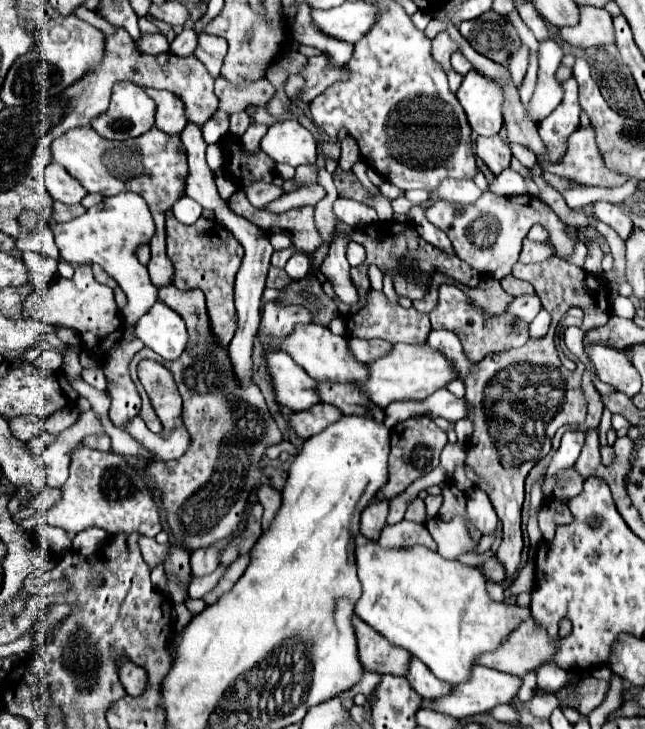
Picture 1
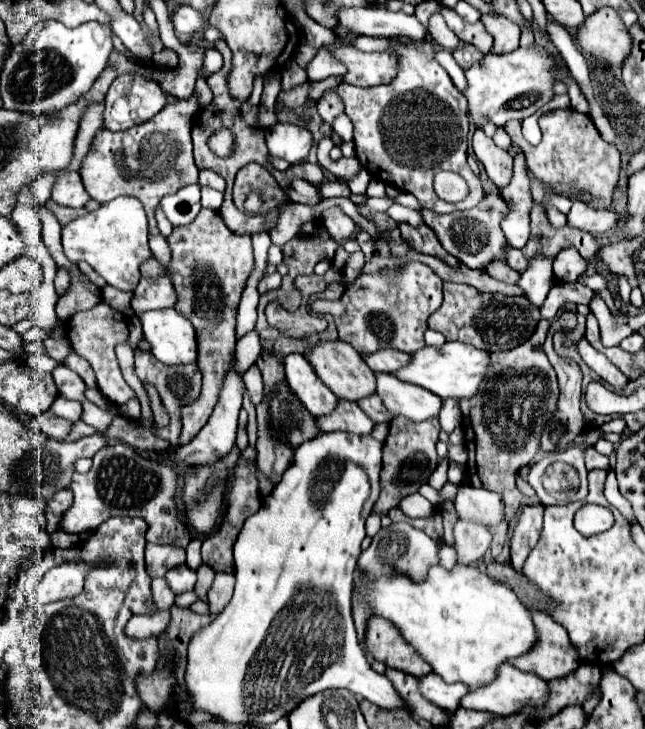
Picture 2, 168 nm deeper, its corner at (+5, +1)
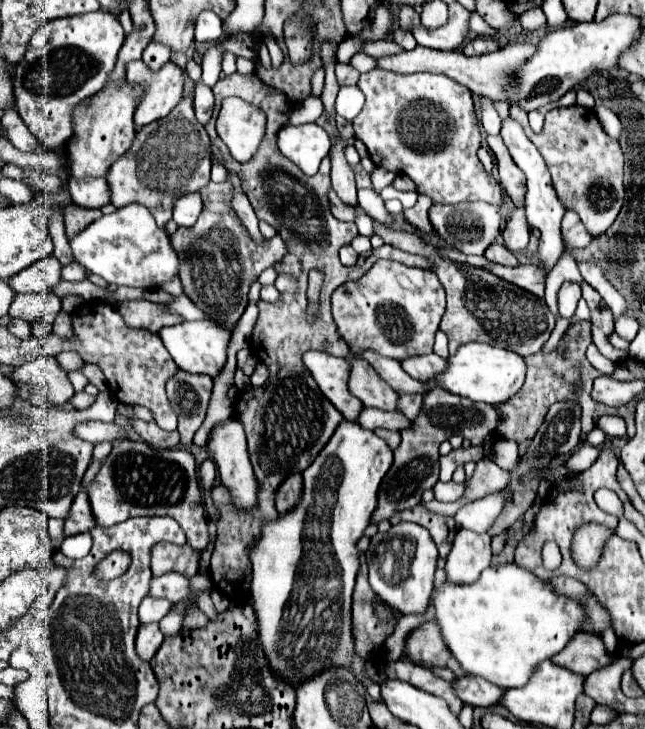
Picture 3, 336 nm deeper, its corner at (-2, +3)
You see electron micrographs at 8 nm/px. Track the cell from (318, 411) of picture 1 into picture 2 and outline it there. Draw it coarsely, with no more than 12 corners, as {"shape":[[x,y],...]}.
{"shape":[[340,400],[318,418],[320,432],[342,430],[364,436],[376,422],[356,402]]}

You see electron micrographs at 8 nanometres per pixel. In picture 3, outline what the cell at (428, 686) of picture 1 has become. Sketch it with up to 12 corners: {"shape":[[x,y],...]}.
{"shape":[[477,676],[453,680],[455,696],[469,706],[493,706],[503,688]]}

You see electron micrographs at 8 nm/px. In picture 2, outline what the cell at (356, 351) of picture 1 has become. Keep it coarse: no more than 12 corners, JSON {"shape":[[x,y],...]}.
{"shape":[[394,348],[364,356],[374,372],[396,372],[410,362],[410,354]]}

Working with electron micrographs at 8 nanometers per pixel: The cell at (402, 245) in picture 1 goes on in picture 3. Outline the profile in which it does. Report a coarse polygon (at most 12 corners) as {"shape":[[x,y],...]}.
{"shape":[[421,194],[413,208],[405,210],[405,220],[427,236],[437,236],[429,216],[429,198]]}

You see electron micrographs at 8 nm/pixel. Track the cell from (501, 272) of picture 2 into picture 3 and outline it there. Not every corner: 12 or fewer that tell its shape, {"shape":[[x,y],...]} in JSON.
{"shape":[[499,242],[485,250],[485,258],[503,266],[519,260]]}

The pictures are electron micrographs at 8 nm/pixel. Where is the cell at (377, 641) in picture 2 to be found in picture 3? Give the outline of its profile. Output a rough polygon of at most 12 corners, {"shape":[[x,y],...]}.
{"shape":[[437,622],[405,638],[405,656],[425,668],[447,668],[451,654]]}

